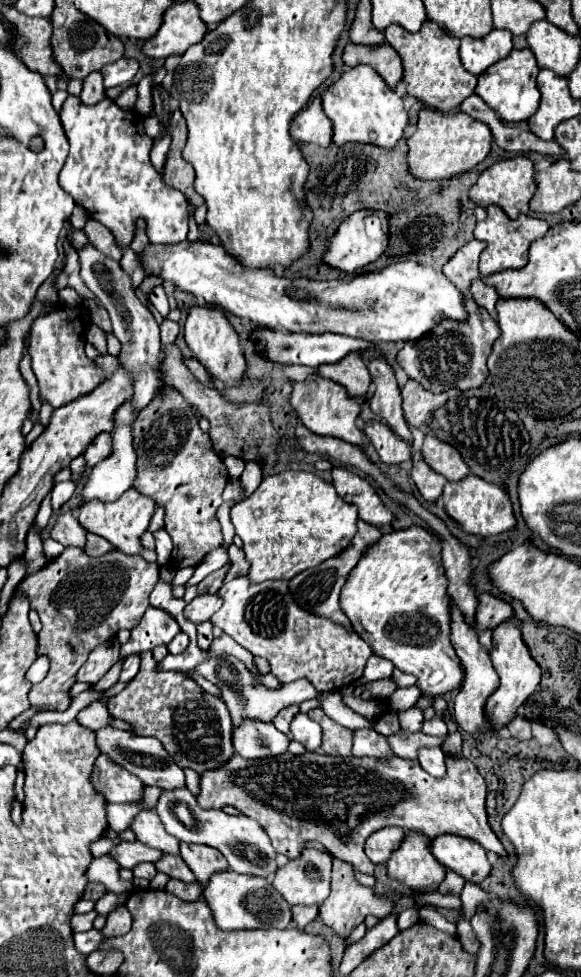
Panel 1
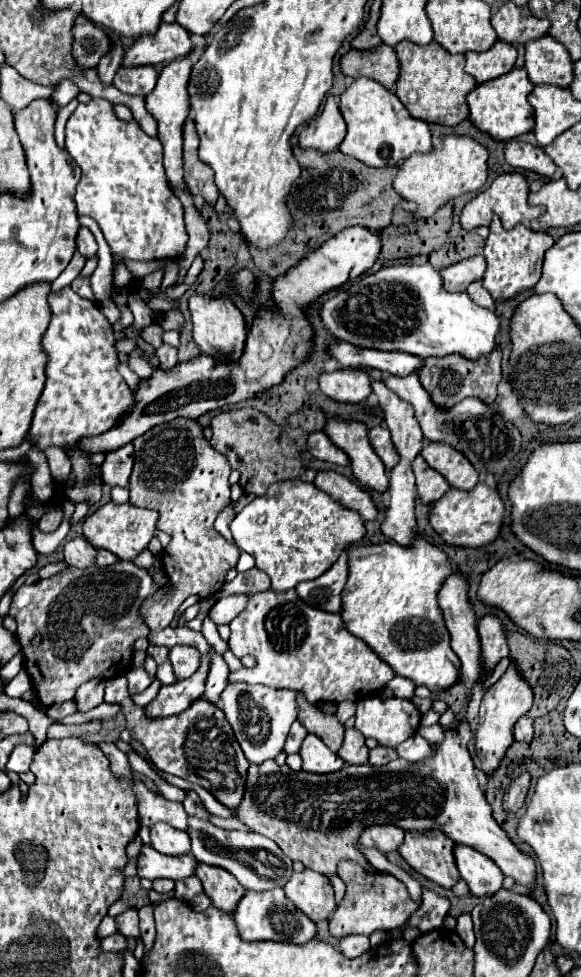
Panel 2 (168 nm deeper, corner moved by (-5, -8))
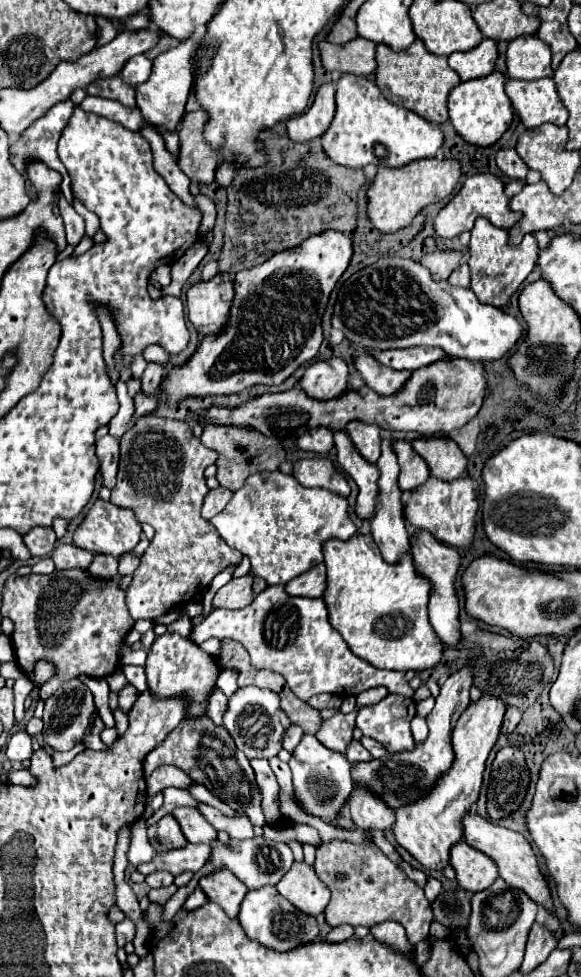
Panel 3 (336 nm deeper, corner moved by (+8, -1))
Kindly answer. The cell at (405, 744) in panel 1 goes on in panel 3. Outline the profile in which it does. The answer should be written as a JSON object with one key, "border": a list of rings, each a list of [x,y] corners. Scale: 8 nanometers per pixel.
{"border":[[[352,741],[352,743],[348,745],[346,757],[348,757],[348,761],[352,761],[352,763],[360,763],[360,761],[370,761],[370,759],[372,759],[372,755],[362,747],[360,741]]]}

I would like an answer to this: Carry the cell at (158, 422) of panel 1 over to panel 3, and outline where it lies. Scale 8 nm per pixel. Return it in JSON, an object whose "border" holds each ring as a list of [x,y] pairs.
{"border":[[[146,415],[136,421],[136,425],[120,441],[120,471],[118,483],[112,489],[112,503],[118,507],[128,507],[134,511],[140,523],[154,527],[156,535],[150,541],[150,547],[140,557],[138,569],[132,573],[132,583],[126,591],[126,605],[134,619],[156,619],[168,613],[176,605],[186,605],[194,597],[202,595],[210,581],[230,565],[238,565],[242,555],[228,547],[224,539],[216,533],[214,525],[202,519],[200,509],[208,493],[204,469],[216,461],[216,453],[206,449],[198,437],[192,435],[192,429],[174,419],[162,419],[156,415]]]}

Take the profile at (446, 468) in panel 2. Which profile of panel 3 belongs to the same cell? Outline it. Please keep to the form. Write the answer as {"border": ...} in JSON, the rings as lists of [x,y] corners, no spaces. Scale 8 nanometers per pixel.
{"border":[[[446,435],[420,437],[412,441],[414,451],[428,463],[430,475],[442,481],[452,481],[466,471],[466,457],[462,449]]]}

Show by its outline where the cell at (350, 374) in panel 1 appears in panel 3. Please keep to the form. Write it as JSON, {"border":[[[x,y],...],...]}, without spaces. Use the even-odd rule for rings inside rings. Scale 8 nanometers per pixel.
{"border":[[[338,357],[312,363],[300,379],[300,389],[308,397],[320,401],[340,397],[342,393],[348,391],[348,365]],[[326,393],[340,393],[340,395],[326,395]]]}

